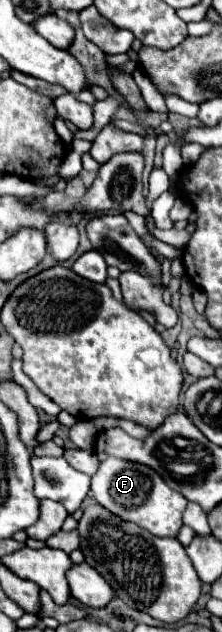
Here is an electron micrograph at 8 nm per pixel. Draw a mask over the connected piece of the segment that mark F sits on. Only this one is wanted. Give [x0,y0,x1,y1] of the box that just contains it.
[91,457,187,537]

